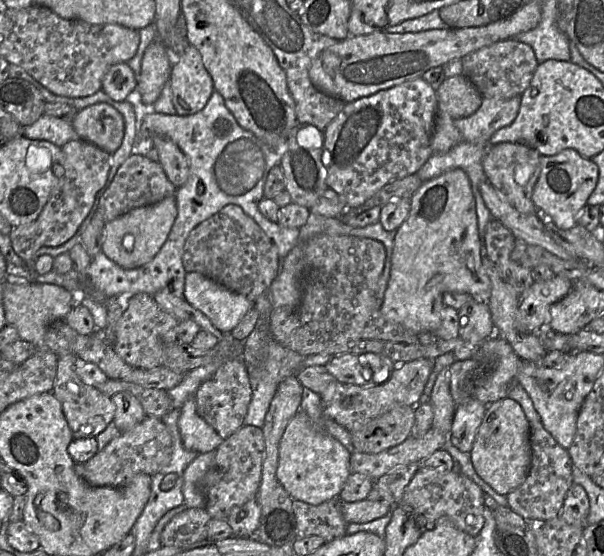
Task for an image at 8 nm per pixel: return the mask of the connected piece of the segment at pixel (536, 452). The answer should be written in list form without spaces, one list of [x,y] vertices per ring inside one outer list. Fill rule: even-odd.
[[[534,405],[532,406],[532,420],[530,420],[526,412],[524,412],[529,423],[529,440],[531,455],[529,472],[525,481],[518,488],[508,493],[506,495],[506,498],[509,507],[526,520],[553,519],[559,515],[563,506],[566,493],[572,483],[574,483],[572,479],[573,463],[571,461],[568,451],[564,449],[555,440],[555,438],[550,434],[547,429],[545,429],[540,415],[536,411]]]

